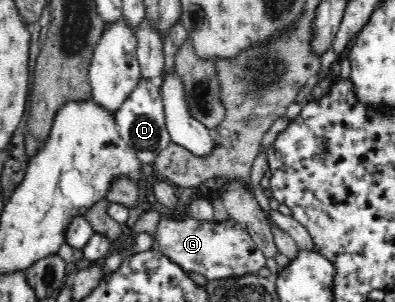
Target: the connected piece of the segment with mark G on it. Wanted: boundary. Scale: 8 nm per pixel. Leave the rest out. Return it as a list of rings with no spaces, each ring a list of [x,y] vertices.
[[[189,216],[177,221],[161,218],[156,241],[173,262],[186,272],[197,272],[208,280],[256,274],[266,267],[267,258],[257,248],[252,236],[233,218],[226,221],[202,221]]]

